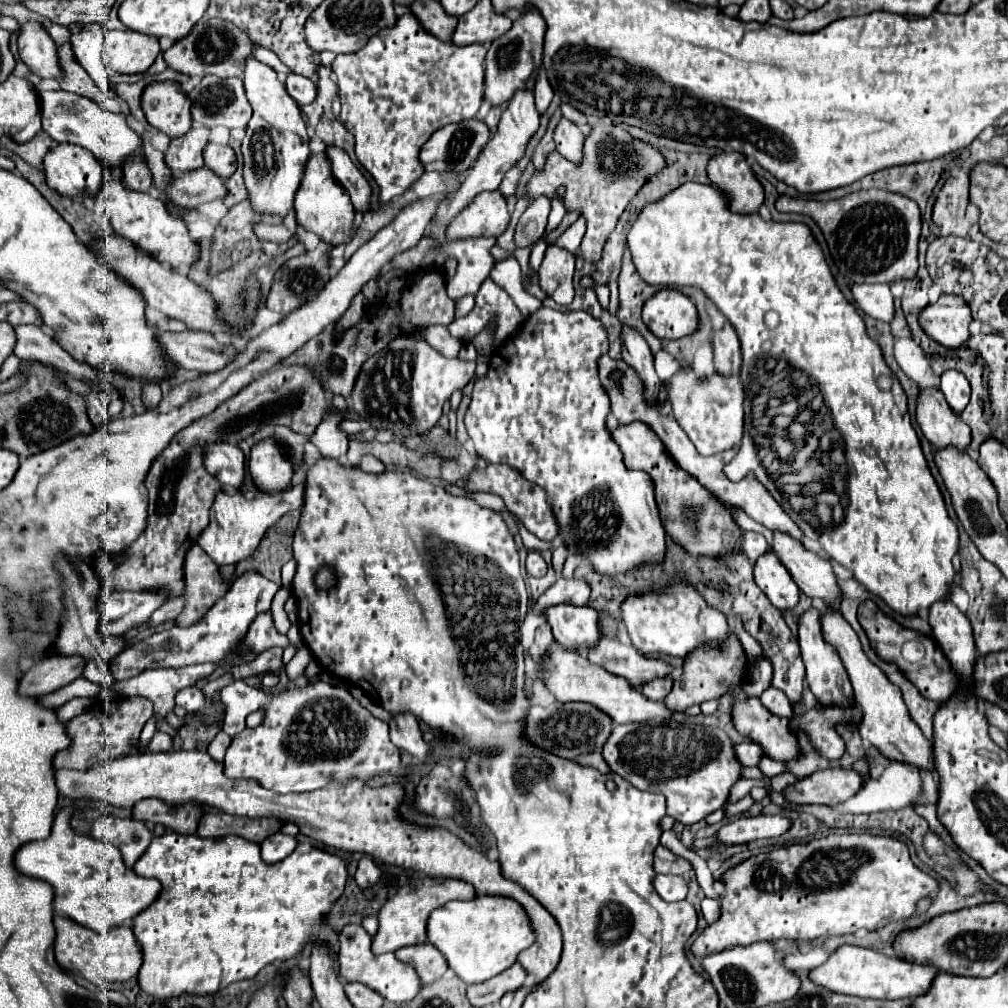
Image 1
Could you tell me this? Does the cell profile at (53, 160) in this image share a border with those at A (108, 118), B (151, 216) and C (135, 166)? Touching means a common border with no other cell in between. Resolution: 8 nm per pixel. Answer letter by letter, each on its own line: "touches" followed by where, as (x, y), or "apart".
A: touches (83, 148)
B: touches (102, 182)
C: apart

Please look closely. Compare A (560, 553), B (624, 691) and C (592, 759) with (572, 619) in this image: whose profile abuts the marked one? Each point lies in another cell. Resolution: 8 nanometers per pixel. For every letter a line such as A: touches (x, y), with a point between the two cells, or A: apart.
A: apart
B: touches (567, 649)
C: apart

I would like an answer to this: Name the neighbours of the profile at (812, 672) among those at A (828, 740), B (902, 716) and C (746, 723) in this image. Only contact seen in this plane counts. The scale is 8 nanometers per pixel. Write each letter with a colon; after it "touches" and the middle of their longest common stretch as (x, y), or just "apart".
A: touches (837, 705)
B: touches (838, 655)
C: apart

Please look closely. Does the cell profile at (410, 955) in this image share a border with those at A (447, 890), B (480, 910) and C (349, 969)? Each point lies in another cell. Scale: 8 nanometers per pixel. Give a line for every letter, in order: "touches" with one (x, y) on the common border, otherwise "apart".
A: touches (410, 945)
B: touches (440, 951)
C: touches (411, 966)

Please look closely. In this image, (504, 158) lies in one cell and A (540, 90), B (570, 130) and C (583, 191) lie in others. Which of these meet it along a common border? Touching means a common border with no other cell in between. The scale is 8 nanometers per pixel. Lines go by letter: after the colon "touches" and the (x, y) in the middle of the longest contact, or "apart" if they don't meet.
A: touches (534, 102)
B: apart
C: apart

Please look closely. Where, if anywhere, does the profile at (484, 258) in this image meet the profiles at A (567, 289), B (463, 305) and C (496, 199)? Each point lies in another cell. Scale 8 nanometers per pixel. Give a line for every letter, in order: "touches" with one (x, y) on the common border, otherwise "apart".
A: apart
B: touches (464, 295)
C: touches (471, 237)

